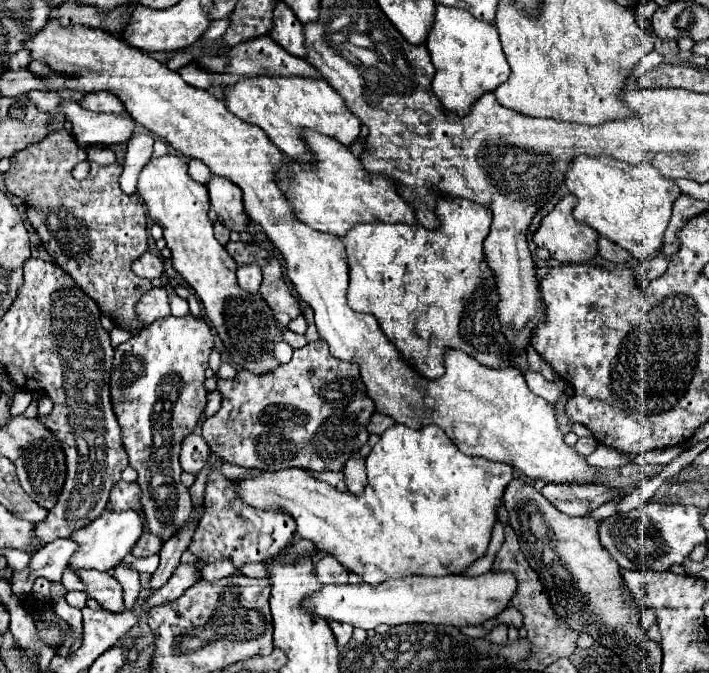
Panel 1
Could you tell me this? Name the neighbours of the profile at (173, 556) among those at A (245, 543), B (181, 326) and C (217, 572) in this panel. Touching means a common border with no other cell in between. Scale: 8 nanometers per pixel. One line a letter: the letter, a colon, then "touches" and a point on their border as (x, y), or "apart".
A: touches (192, 535)
B: touches (178, 531)
C: apart

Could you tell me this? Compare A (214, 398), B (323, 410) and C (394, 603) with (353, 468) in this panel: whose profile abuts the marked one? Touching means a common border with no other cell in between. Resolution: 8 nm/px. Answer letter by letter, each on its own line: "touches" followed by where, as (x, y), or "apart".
A: apart
B: touches (347, 460)
C: apart

